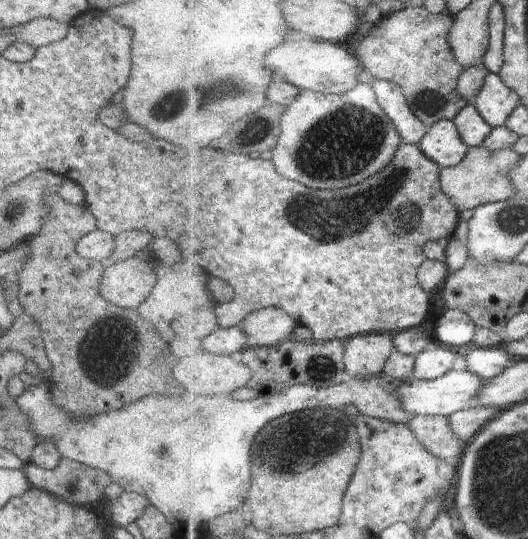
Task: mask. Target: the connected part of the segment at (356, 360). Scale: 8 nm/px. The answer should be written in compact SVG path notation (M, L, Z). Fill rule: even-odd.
M395 334L358 335L346 342L345 363L352 378L374 377L385 372L388 359L395 353Z

